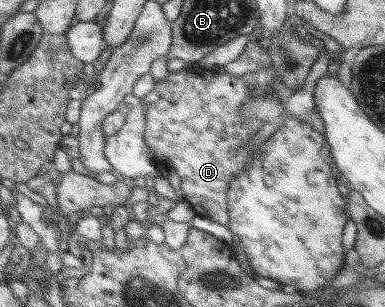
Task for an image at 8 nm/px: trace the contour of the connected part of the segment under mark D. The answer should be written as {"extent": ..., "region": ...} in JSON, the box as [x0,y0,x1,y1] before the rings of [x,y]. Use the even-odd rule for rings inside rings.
{"extent":[143,64,282,226],"region":[[[271,64],[267,69],[242,77],[218,74],[212,69],[203,75],[187,71],[169,73],[164,80],[155,82],[154,90],[160,99],[147,104],[143,139],[154,158],[162,163],[162,168],[169,162],[174,172],[178,173],[184,199],[197,216],[227,226],[230,217],[227,203],[229,184],[234,175],[244,170],[244,166],[247,168],[252,158],[248,150],[244,152],[240,146],[244,146],[250,136],[266,123],[255,116],[244,116],[242,119],[238,110],[256,93],[280,99],[272,89],[272,80],[278,78],[281,81],[282,77]]]}

